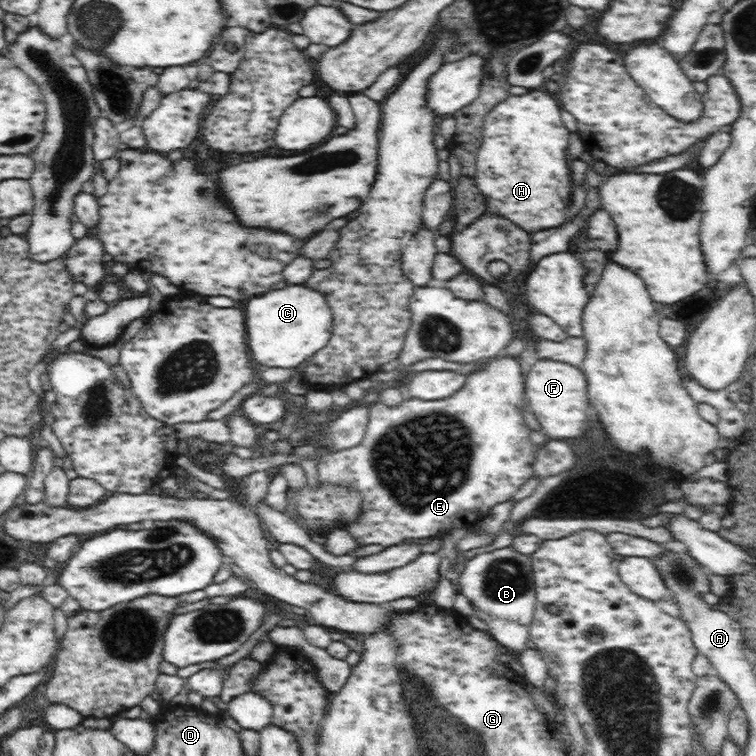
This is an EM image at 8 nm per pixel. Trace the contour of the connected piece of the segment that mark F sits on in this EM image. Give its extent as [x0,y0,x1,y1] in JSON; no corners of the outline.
[525,358,588,439]

